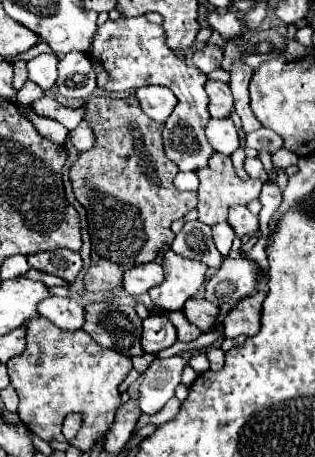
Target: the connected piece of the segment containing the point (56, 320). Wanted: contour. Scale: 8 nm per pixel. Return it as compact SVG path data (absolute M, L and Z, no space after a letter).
M48 297L38 305L38 313L46 319L50 319L56 327L66 331L82 329L84 325L84 307L78 305L70 297Z

